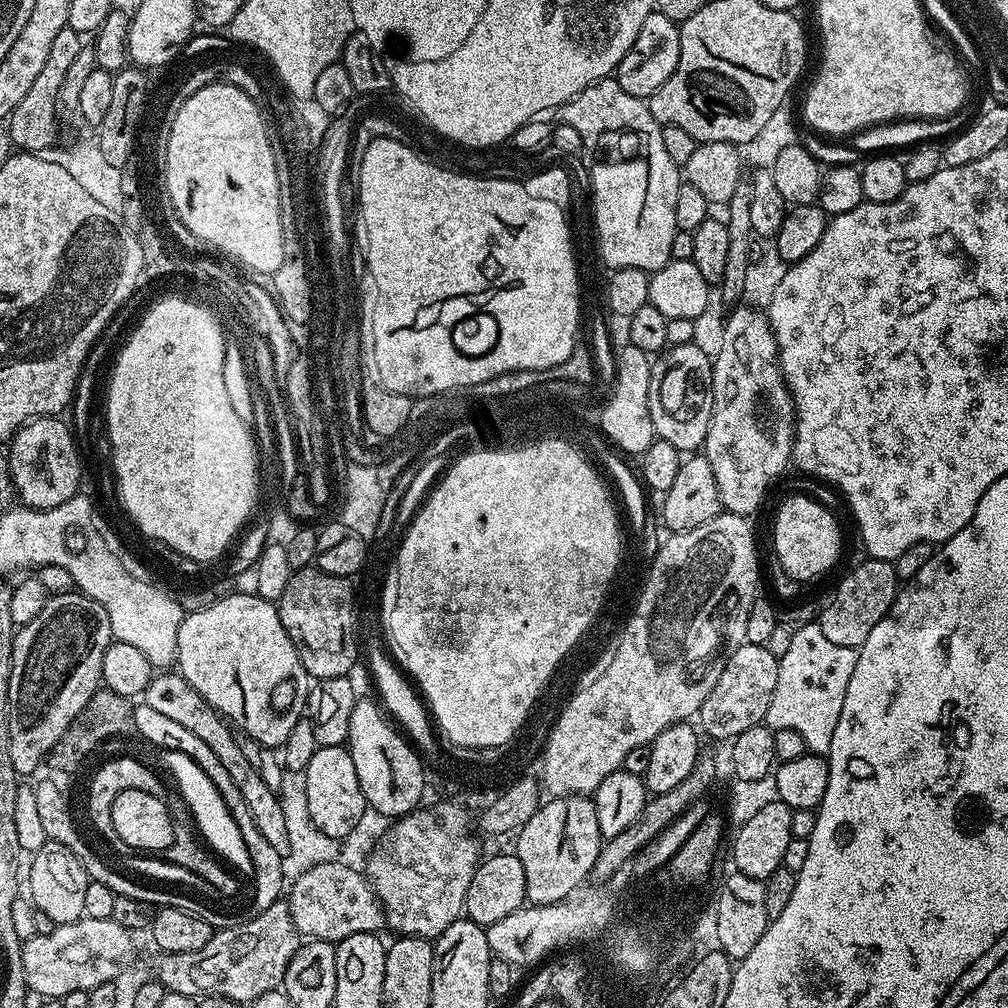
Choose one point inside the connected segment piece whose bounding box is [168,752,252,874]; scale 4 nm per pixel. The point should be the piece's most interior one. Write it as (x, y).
(221, 835)

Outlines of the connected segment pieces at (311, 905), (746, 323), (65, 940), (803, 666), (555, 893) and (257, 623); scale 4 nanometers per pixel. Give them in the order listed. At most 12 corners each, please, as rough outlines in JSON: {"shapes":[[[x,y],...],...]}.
{"shapes":[[[340,860],[286,892],[304,938],[379,933],[384,908],[365,873]],[[733,307],[702,455],[751,517],[792,459],[767,315]],[[83,917],[21,943],[31,993],[63,999],[119,979],[133,933]],[[819,623],[778,658],[763,723],[811,755],[834,742],[857,649]],[[545,799],[520,831],[527,903],[567,900],[600,853],[596,801]],[[257,595],[178,626],[175,667],[279,749],[310,677]]]}

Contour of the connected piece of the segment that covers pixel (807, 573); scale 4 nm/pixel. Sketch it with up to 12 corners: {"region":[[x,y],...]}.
{"region":[[808,496],[780,504],[774,559],[807,582],[840,556],[840,524]]}

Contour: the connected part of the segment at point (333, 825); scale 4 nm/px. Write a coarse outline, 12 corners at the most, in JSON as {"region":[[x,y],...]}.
{"region":[[317,747],[303,771],[310,818],[343,841],[366,813],[347,747]]}

